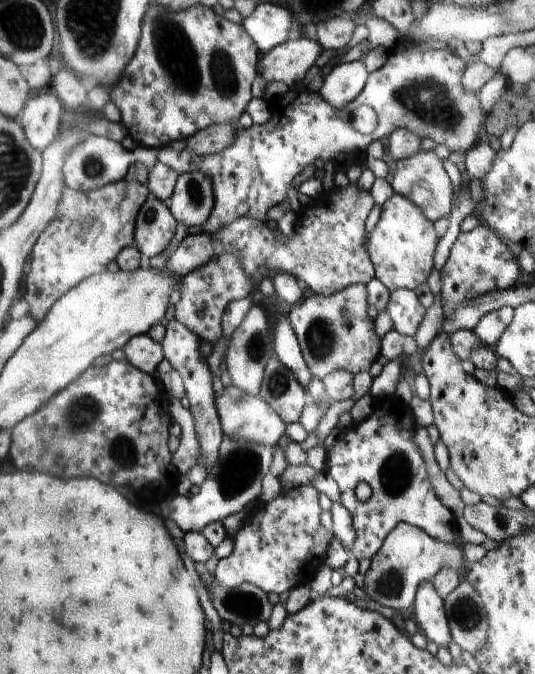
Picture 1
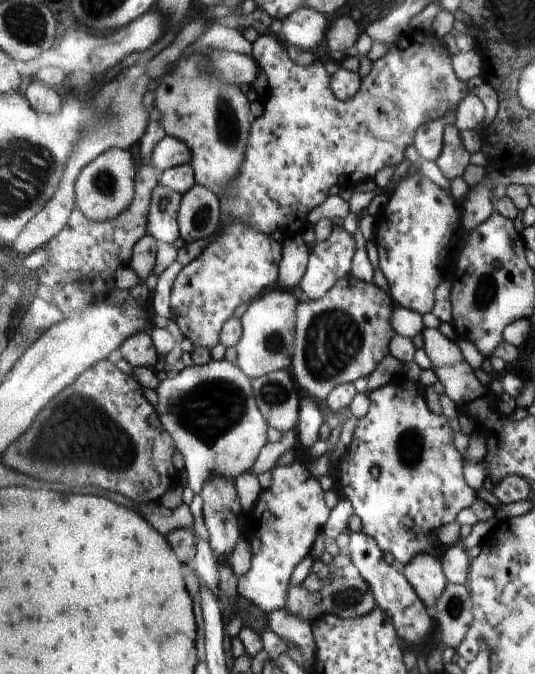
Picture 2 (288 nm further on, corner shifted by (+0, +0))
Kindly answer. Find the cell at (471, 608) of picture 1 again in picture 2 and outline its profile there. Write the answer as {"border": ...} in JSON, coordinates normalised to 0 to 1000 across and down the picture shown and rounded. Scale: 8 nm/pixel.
{"border":[[[836,869],[821,896],[809,902],[809,917],[817,920],[817,932],[824,938],[824,950],[832,958],[858,964],[858,958],[869,953],[888,923],[884,899],[888,890],[877,869]]]}

